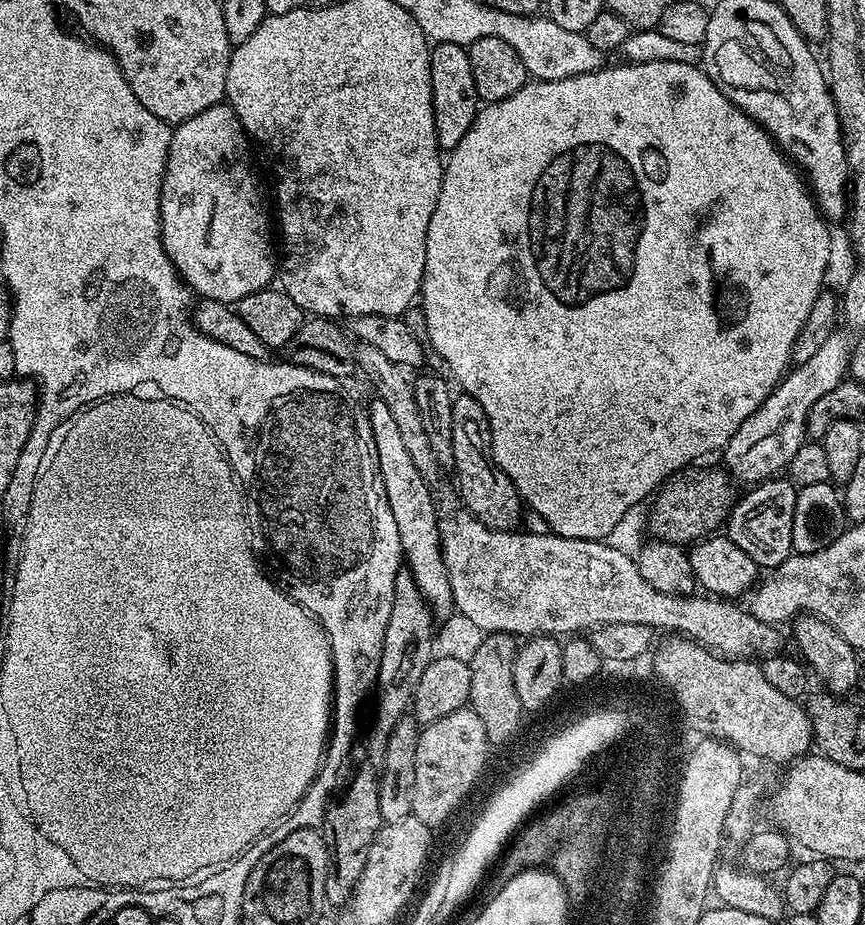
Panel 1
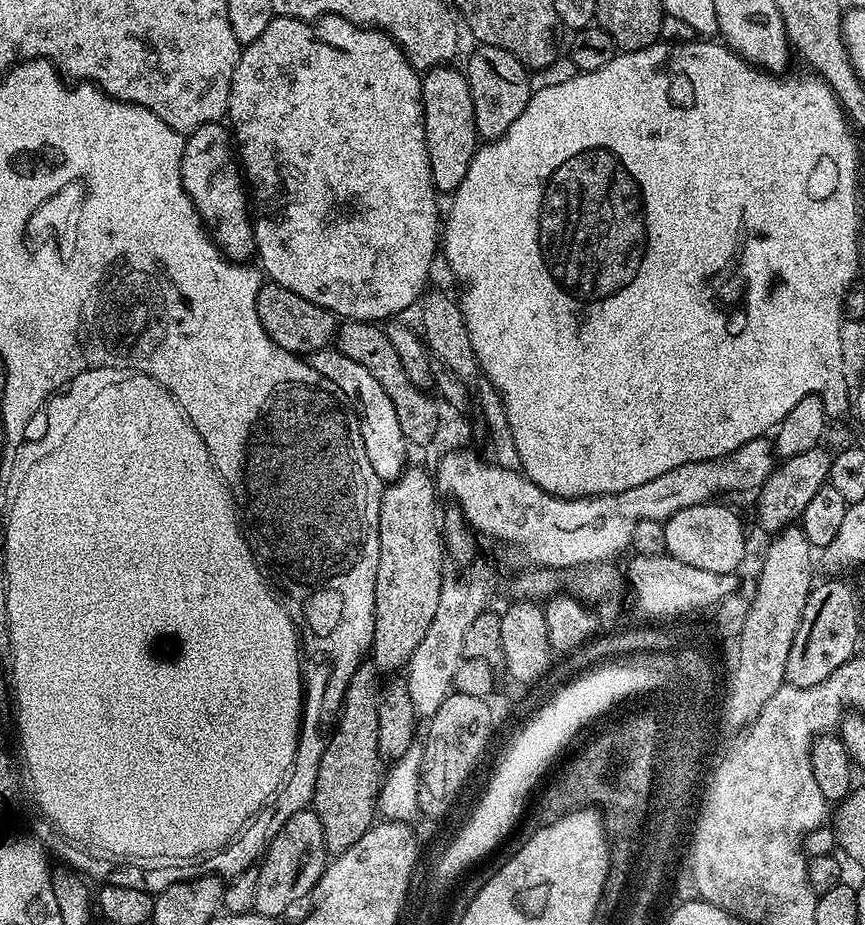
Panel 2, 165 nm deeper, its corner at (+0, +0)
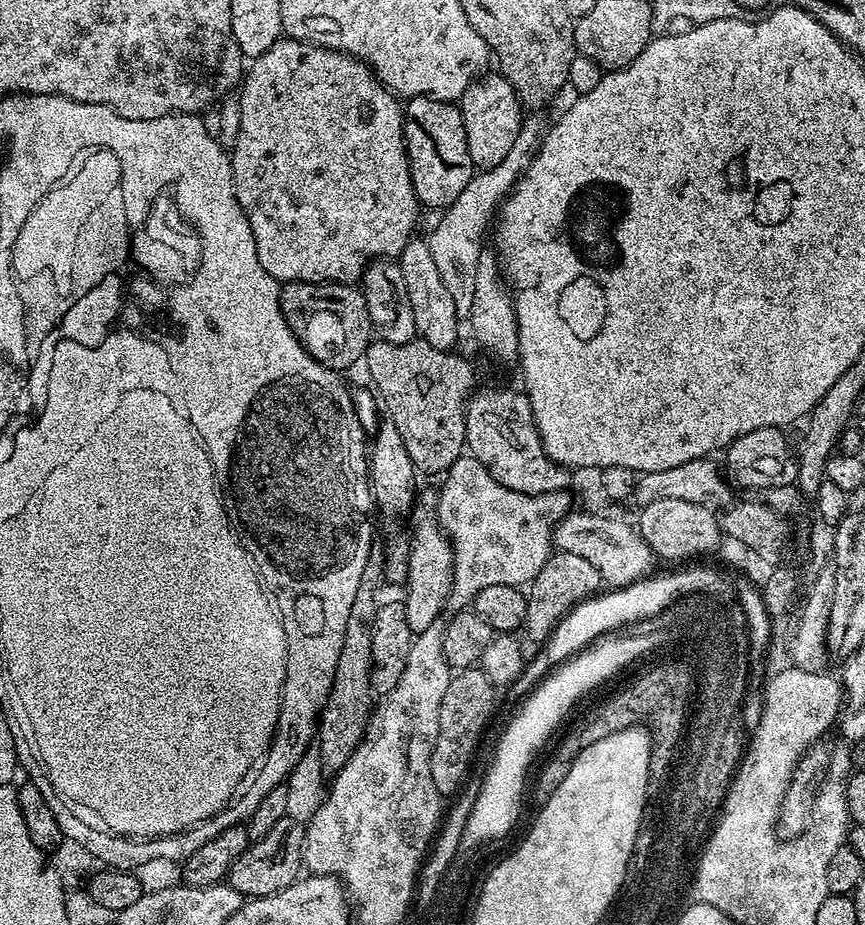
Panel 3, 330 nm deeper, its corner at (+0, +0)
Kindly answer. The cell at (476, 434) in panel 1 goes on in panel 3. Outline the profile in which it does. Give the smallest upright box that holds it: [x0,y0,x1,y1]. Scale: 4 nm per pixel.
[398,239,462,349]

